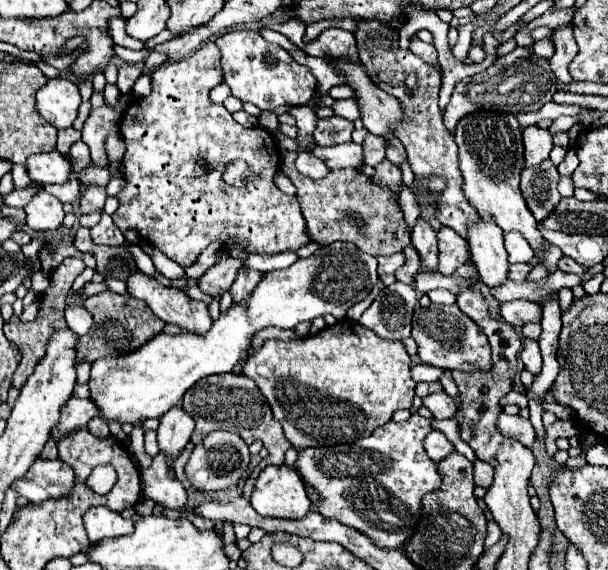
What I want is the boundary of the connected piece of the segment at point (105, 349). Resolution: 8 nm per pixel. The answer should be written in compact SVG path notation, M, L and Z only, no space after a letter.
M109 290L103 296L85 298L83 306L91 312L93 326L85 336L77 336L77 362L93 364L105 356L121 356L125 352L133 352L163 330L161 318L157 318L149 306L145 306L145 302L133 296L119 296Z

